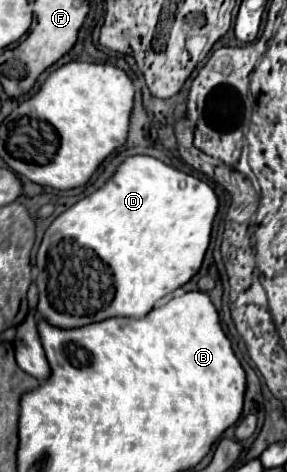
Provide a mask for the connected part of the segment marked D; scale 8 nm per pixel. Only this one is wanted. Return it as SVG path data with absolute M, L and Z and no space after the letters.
M131 156L131 158L127 158L119 166L115 176L101 190L79 200L75 206L71 206L59 218L55 218L55 222L49 226L49 230L43 238L43 244L39 246L37 262L33 266L33 276L35 276L37 288L39 288L39 306L37 306L39 316L45 322L49 322L51 326L65 328L65 330L81 328L81 326L87 326L91 322L101 322L101 320L107 320L113 316L133 316L133 318L147 316L161 298L169 296L171 292L175 292L177 288L181 288L183 284L187 284L189 280L193 280L197 276L197 272L205 260L205 254L209 250L209 244L211 244L211 230L213 230L213 222L219 214L219 206L221 206L219 194L215 192L215 188L207 180L201 180L197 176L183 172L183 170L177 170L177 168L157 160L153 156Z

